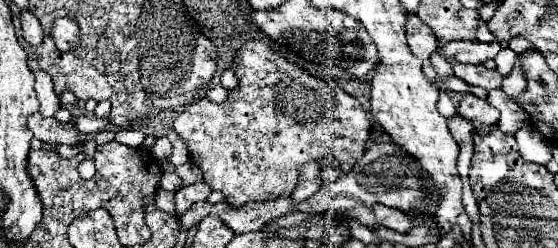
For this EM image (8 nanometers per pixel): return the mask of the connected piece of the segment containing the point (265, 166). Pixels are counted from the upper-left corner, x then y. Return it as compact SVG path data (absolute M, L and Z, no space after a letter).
M247 41L235 57L235 73L239 77L237 89L229 91L223 103L201 99L189 105L175 119L175 131L185 139L191 161L203 171L203 181L213 191L221 191L229 205L243 205L249 201L269 201L291 195L299 169L313 159L337 159L339 163L355 165L365 153L373 123L363 111L361 103L345 93L335 83L313 77L305 69L289 63L279 51L273 51L265 41Z

